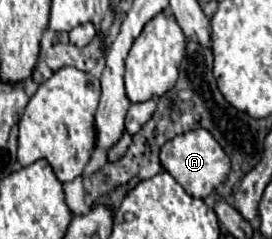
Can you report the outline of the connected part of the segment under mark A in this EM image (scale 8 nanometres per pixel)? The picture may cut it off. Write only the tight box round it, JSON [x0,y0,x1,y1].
[161,129,231,199]

